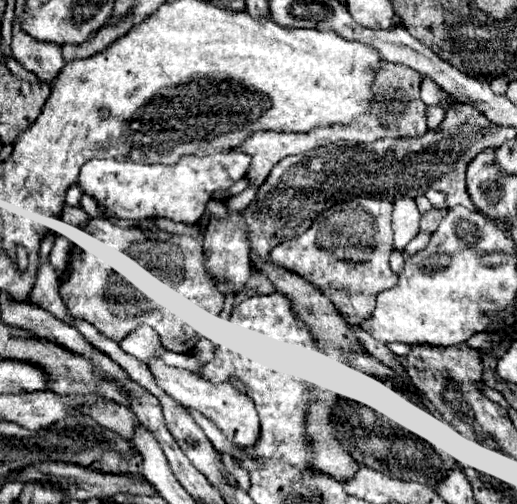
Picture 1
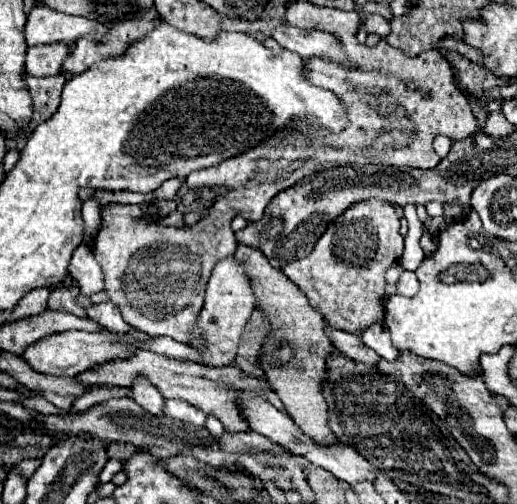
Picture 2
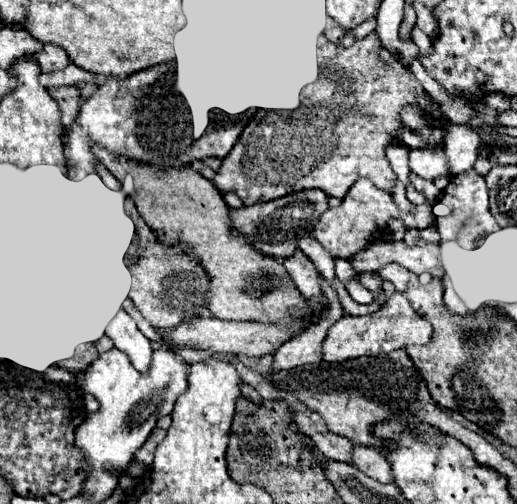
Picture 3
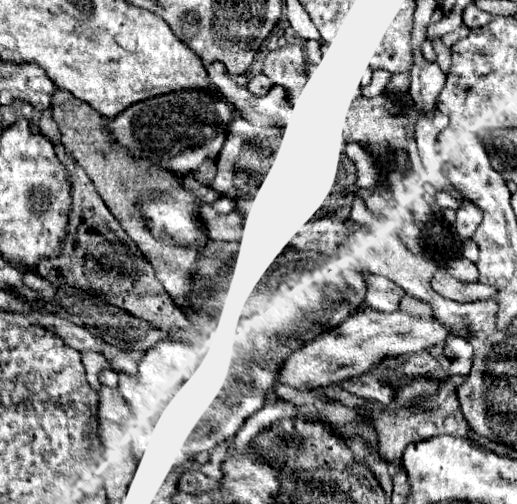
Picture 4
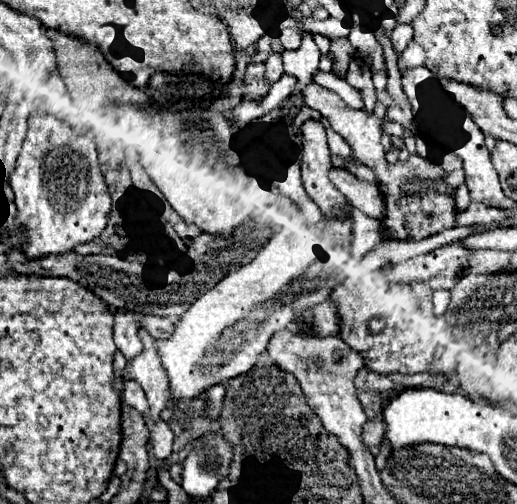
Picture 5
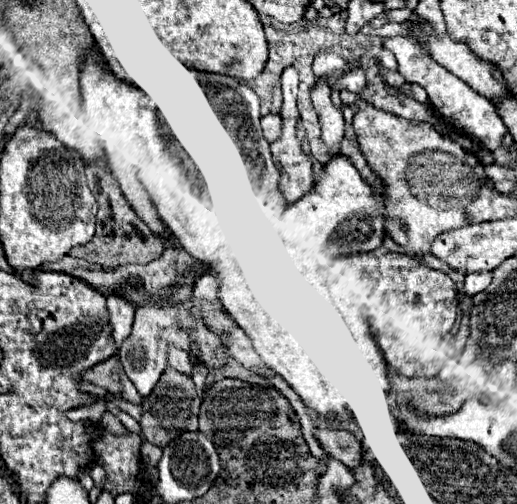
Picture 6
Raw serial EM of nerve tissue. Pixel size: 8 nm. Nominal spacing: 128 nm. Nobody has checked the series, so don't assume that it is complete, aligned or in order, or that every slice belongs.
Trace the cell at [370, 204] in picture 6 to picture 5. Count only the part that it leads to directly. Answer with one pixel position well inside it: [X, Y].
[221, 338]

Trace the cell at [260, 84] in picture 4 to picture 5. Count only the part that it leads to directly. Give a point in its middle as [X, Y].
[274, 65]

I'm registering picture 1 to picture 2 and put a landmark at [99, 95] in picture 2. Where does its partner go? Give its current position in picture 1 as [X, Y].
[86, 89]

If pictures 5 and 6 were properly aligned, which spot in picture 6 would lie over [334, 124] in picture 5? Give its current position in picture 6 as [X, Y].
[353, 114]

